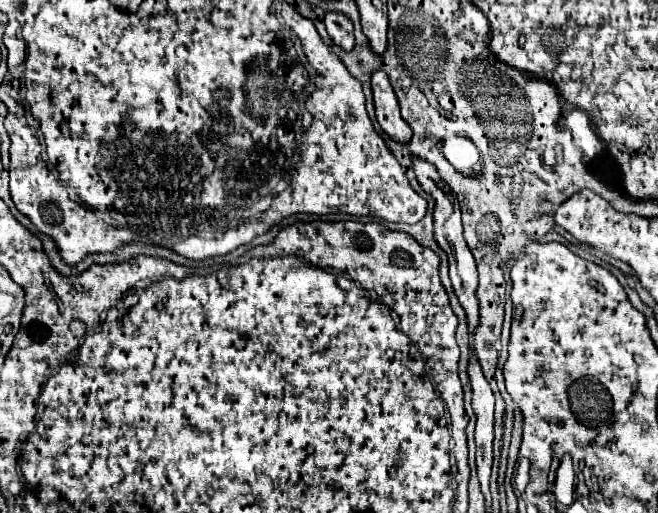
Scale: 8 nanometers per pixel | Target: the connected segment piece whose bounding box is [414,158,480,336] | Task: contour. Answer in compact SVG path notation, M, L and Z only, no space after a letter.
M414 158L414 172L416 178L420 182L420 186L430 192L430 196L436 200L434 206L434 238L438 242L438 246L448 254L448 262L450 262L450 280L454 286L454 292L462 304L462 308L466 310L466 320L468 320L468 334L472 336L474 330L480 324L480 312L478 312L478 298L476 298L476 286L478 286L478 272L476 272L476 262L474 256L470 252L470 248L466 246L466 240L462 236L462 222L460 222L460 208L458 208L458 200L454 196L454 192L450 190L450 186L438 176L436 168L424 160Z

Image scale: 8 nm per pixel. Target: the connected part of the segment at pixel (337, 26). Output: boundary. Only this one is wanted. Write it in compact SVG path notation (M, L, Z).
M328 12L324 18L324 24L336 46L340 46L346 52L350 52L350 48L354 48L354 28L352 28L352 22L344 14Z

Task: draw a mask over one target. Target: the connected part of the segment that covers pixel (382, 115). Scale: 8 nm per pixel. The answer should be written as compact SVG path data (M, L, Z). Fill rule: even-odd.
M374 72L372 76L372 92L374 92L374 106L376 106L376 120L382 130L396 142L408 144L412 138L412 128L400 116L400 106L394 96L390 82L386 80L384 72Z

